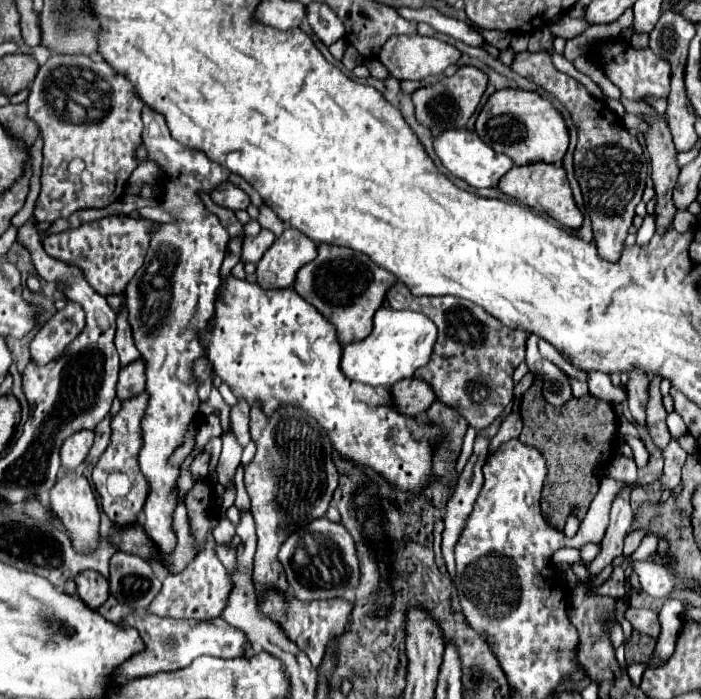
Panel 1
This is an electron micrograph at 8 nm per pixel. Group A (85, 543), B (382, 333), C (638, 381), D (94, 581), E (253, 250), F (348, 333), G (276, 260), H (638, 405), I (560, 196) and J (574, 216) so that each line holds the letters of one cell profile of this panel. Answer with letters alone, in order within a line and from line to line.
A
B
C H
D
E
F
G
I J

